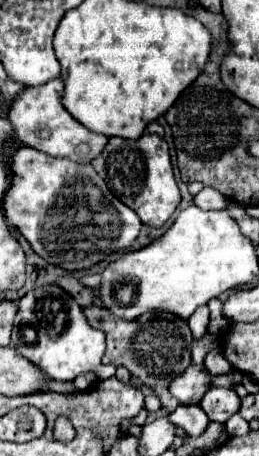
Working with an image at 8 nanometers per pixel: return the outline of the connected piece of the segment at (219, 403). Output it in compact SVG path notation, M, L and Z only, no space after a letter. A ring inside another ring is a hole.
M210 387L204 399L200 401L200 407L204 409L210 421L218 421L218 423L226 423L226 419L238 413L240 409L236 391L226 389L226 387Z

